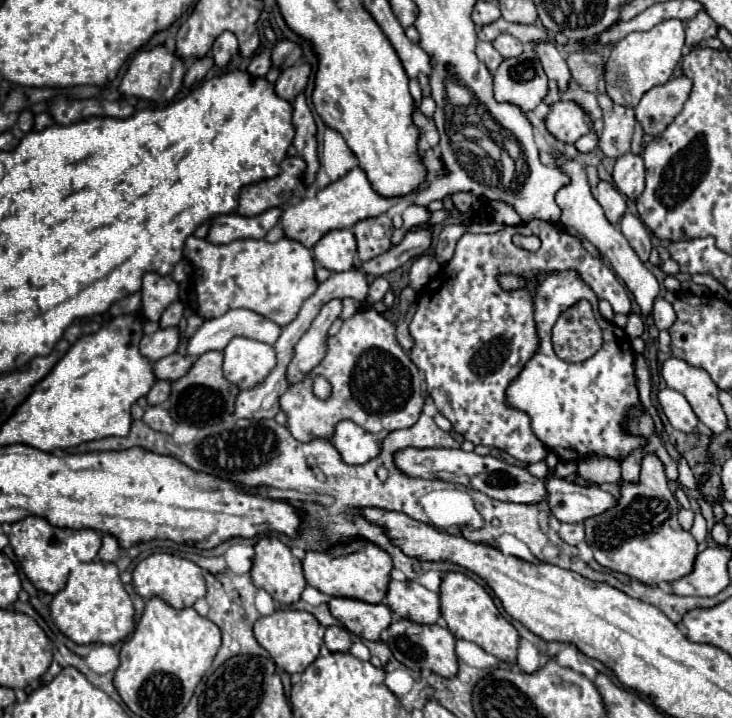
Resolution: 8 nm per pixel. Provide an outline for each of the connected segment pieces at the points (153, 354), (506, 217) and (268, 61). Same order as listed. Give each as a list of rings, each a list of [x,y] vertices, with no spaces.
[[[172,327],[172,329],[158,329],[152,335],[144,335],[140,341],[140,351],[144,357],[158,361],[170,353],[174,353],[178,349],[180,343],[180,329]]]
[[[492,201],[492,205],[496,209],[496,215],[492,217],[492,221],[500,221],[500,223],[506,223],[506,225],[518,225],[522,221],[510,205],[500,203],[500,201]]]
[[[262,49],[258,55],[252,57],[252,63],[248,65],[248,73],[252,77],[262,77],[272,67],[272,49]]]

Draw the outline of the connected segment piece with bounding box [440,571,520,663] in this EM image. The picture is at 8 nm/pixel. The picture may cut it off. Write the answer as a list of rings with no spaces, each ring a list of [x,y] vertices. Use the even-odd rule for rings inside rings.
[[[448,571],[440,583],[440,607],[442,607],[442,617],[446,619],[448,629],[456,639],[472,641],[480,645],[486,653],[498,657],[500,661],[506,661],[506,663],[516,661],[516,649],[520,641],[518,631],[498,611],[492,595],[472,577],[458,571]]]

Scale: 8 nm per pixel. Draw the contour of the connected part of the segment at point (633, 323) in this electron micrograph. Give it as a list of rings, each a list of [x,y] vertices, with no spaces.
[[[630,313],[630,315],[628,315],[628,323],[626,323],[624,331],[628,333],[628,337],[630,337],[630,339],[642,337],[642,333],[644,333],[644,323],[642,323],[642,319],[640,319],[636,313]]]

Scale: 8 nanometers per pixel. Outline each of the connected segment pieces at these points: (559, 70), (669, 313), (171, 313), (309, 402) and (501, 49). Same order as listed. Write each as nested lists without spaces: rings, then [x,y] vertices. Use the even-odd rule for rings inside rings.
[[[538,43],[536,51],[538,51],[538,57],[540,57],[542,65],[544,65],[544,71],[546,71],[548,79],[550,79],[550,83],[554,83],[560,91],[568,91],[572,75],[570,75],[570,69],[566,65],[566,59],[556,49],[556,45]]]
[[[662,297],[656,299],[652,317],[654,317],[654,323],[656,323],[658,329],[670,329],[674,325],[674,321],[676,321],[676,313],[674,313],[672,305]]]
[[[174,301],[162,315],[160,319],[160,327],[172,327],[172,325],[178,325],[180,319],[182,319],[182,313],[184,313],[184,303],[182,301]]]
[[[360,309],[356,315],[346,319],[340,327],[340,331],[334,337],[328,337],[326,341],[326,355],[320,365],[308,373],[308,377],[296,385],[290,385],[290,389],[280,397],[280,407],[288,415],[288,429],[294,439],[298,441],[312,441],[312,439],[330,439],[332,429],[344,419],[350,419],[358,423],[362,429],[370,433],[380,431],[396,431],[396,429],[408,429],[412,427],[418,417],[422,415],[424,407],[424,391],[422,391],[422,379],[418,367],[412,363],[408,353],[400,349],[396,337],[396,323],[386,319],[376,309]],[[324,375],[332,385],[332,397],[328,401],[320,401],[312,393],[312,379]]]
[[[500,35],[492,41],[492,45],[496,47],[496,51],[504,57],[504,59],[510,59],[510,57],[518,57],[522,53],[522,45],[520,41],[516,41],[516,37],[512,35]]]

